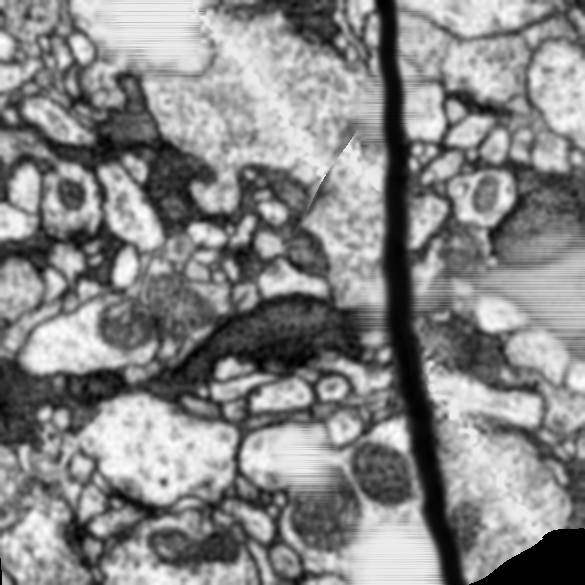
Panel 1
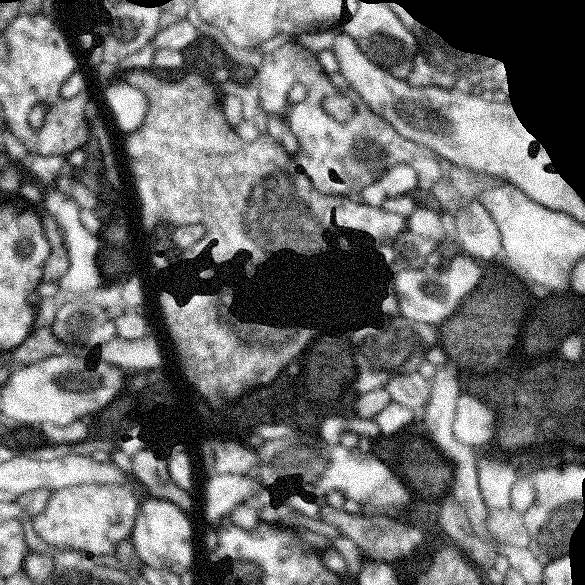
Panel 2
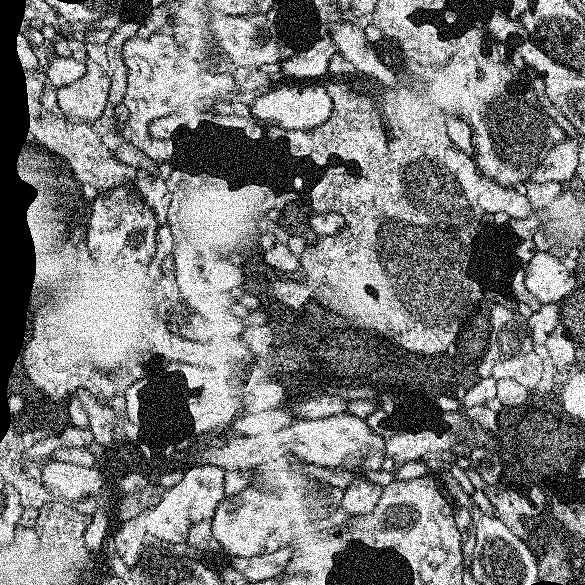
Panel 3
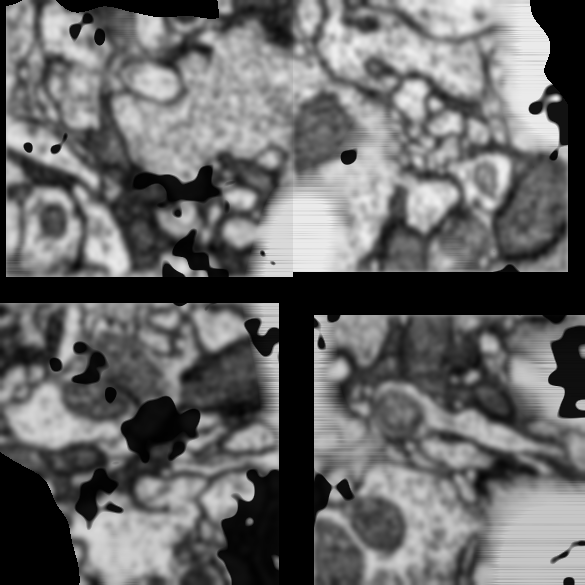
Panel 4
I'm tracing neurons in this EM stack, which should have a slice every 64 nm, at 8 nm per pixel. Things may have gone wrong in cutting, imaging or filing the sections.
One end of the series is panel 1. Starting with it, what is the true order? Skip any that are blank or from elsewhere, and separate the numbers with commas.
1, 4, 2, 3

